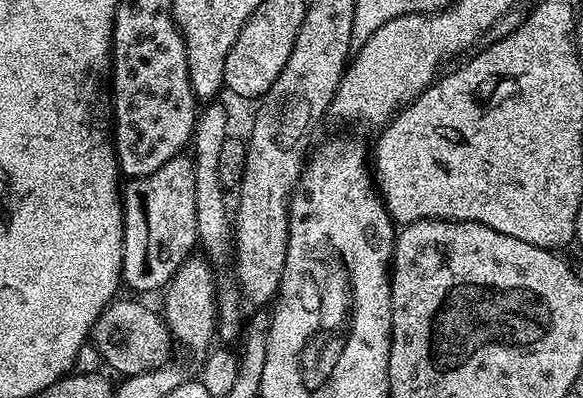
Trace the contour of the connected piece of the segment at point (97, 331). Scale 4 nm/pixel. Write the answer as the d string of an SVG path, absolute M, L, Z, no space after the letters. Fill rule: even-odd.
M116 299L97 319L93 330L93 345L103 356L103 361L112 369L112 374L132 377L153 371L172 360L173 338L167 323L158 312L146 309L139 301Z

